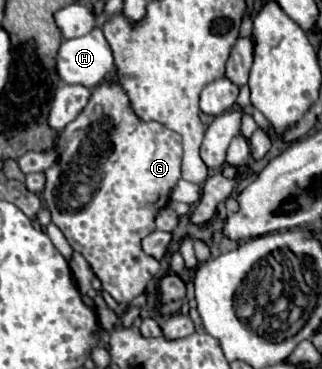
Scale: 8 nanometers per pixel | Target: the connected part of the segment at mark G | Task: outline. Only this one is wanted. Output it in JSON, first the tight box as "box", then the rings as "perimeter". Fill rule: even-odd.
{"box":[44,82,182,304],"perimeter":[[[104,82],[92,90],[90,102],[78,118],[58,134],[54,150],[58,154],[56,162],[44,172],[44,208],[50,210],[52,222],[62,230],[70,246],[86,258],[102,288],[118,304],[130,304],[160,270],[160,262],[142,250],[142,240],[156,232],[156,214],[168,204],[172,188],[180,180],[182,138],[160,122],[144,122],[134,112],[126,90],[118,82]]]}

